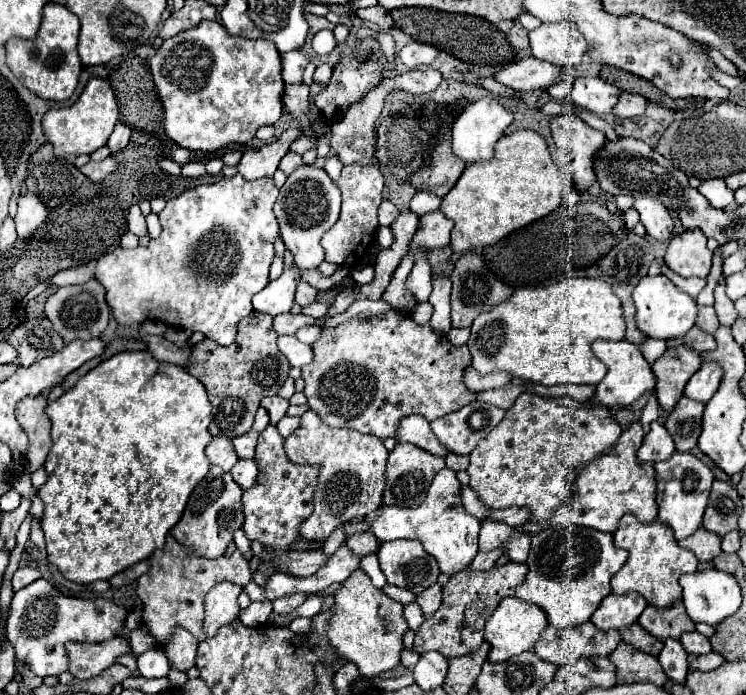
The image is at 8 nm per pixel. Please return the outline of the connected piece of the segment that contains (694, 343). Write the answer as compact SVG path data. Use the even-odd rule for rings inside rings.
M697 325L692 327L686 335L668 339L666 342L668 348L677 347L680 343L684 343L697 353L714 350L717 346L714 337L701 330Z

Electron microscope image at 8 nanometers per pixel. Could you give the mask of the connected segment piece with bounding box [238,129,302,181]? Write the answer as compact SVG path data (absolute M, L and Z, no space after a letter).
M288 129L278 137L276 143L264 145L258 151L246 151L242 161L238 163L238 173L248 181L260 177L272 177L274 171L278 169L280 159L288 153L290 143L296 141L300 135L302 135L300 129Z

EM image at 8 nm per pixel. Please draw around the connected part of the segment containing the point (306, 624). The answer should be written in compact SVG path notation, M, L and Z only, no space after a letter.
M301 617L301 618L295 619L289 625L289 628L294 633L299 634L299 635L309 634L312 627L313 627L312 619L306 618L306 617Z

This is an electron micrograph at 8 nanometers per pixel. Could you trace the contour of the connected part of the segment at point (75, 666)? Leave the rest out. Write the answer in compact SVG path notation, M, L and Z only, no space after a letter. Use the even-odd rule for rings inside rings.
M112 637L104 643L68 641L66 653L70 657L70 673L76 679L90 679L108 669L116 657L130 653L130 645L122 637Z

